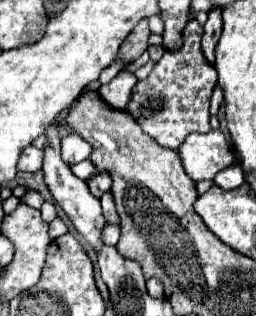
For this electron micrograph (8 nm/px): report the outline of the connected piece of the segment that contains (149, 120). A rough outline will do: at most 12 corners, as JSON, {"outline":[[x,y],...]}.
{"outline":[[189,20],[183,48],[137,82],[129,114],[179,150],[209,132],[215,68]]}

